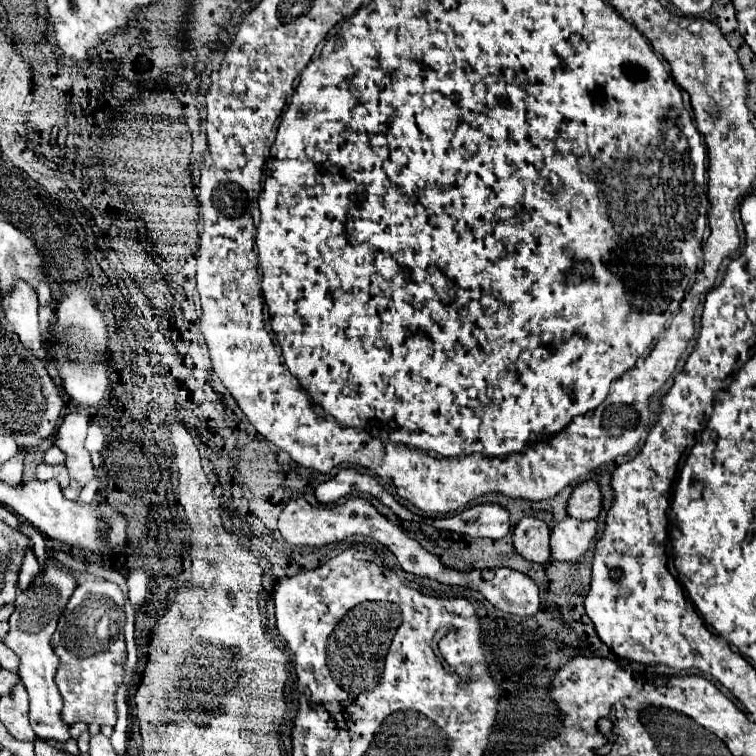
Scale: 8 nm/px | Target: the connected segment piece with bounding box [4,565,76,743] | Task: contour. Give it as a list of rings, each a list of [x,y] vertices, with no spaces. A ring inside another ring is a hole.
[[[58,565],[44,567],[28,589],[20,591],[16,597],[16,609],[10,617],[10,633],[6,635],[4,643],[20,657],[20,679],[30,695],[30,725],[40,739],[66,743],[70,741],[70,725],[62,719],[62,697],[56,685],[56,669],[60,665],[58,655],[54,653],[50,639],[56,631],[56,623],[76,589],[76,579],[72,573],[64,571]]]

